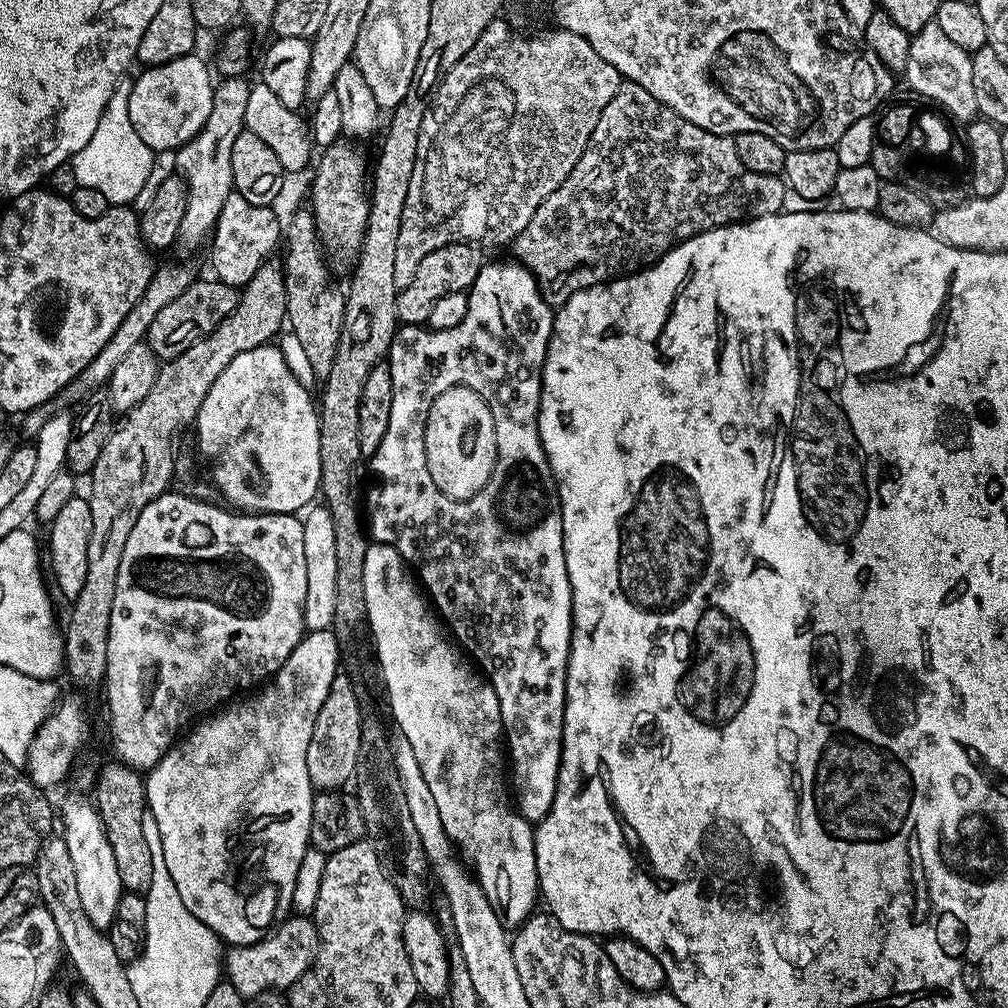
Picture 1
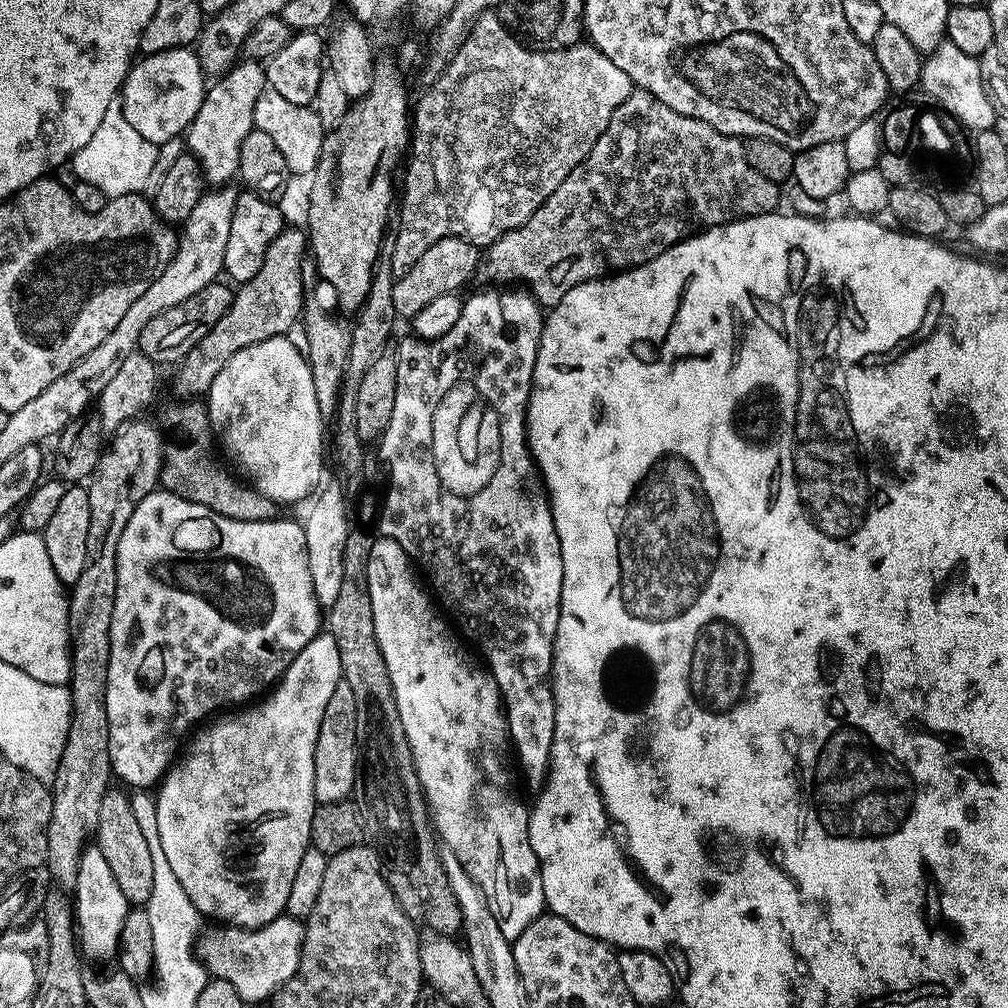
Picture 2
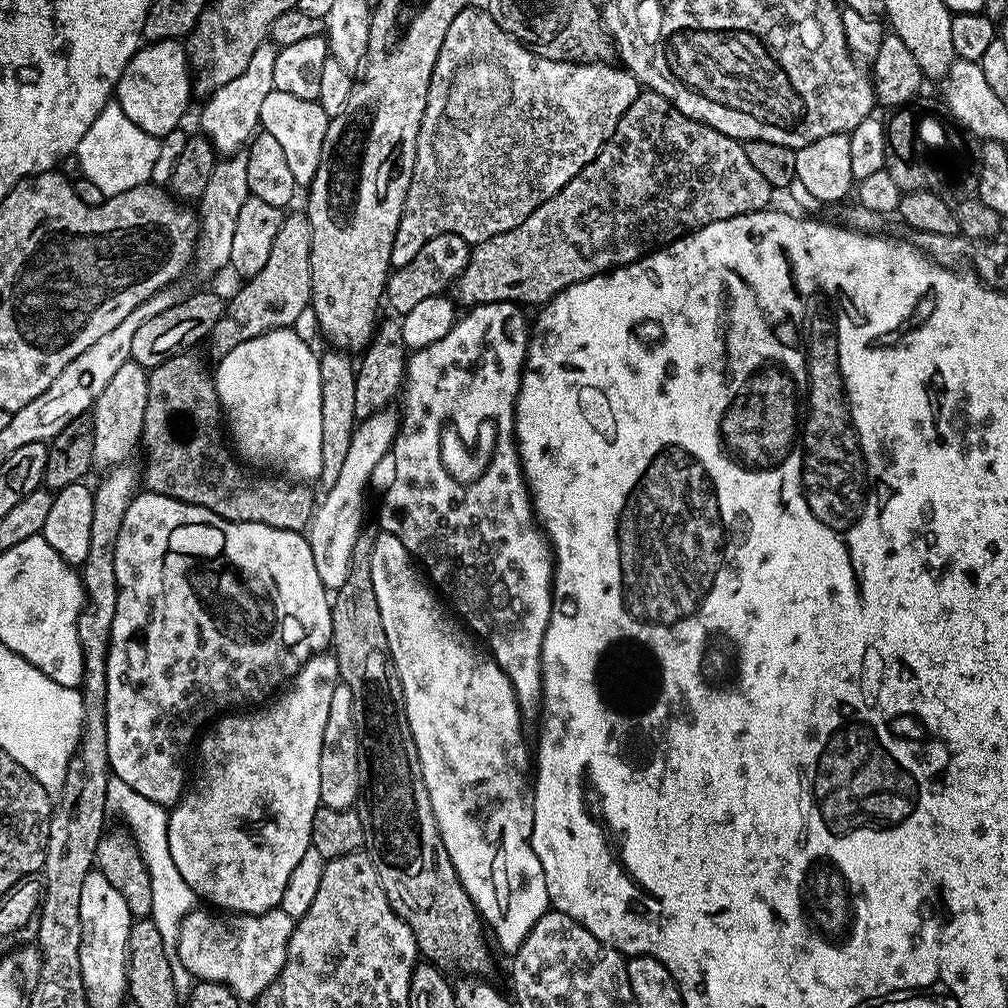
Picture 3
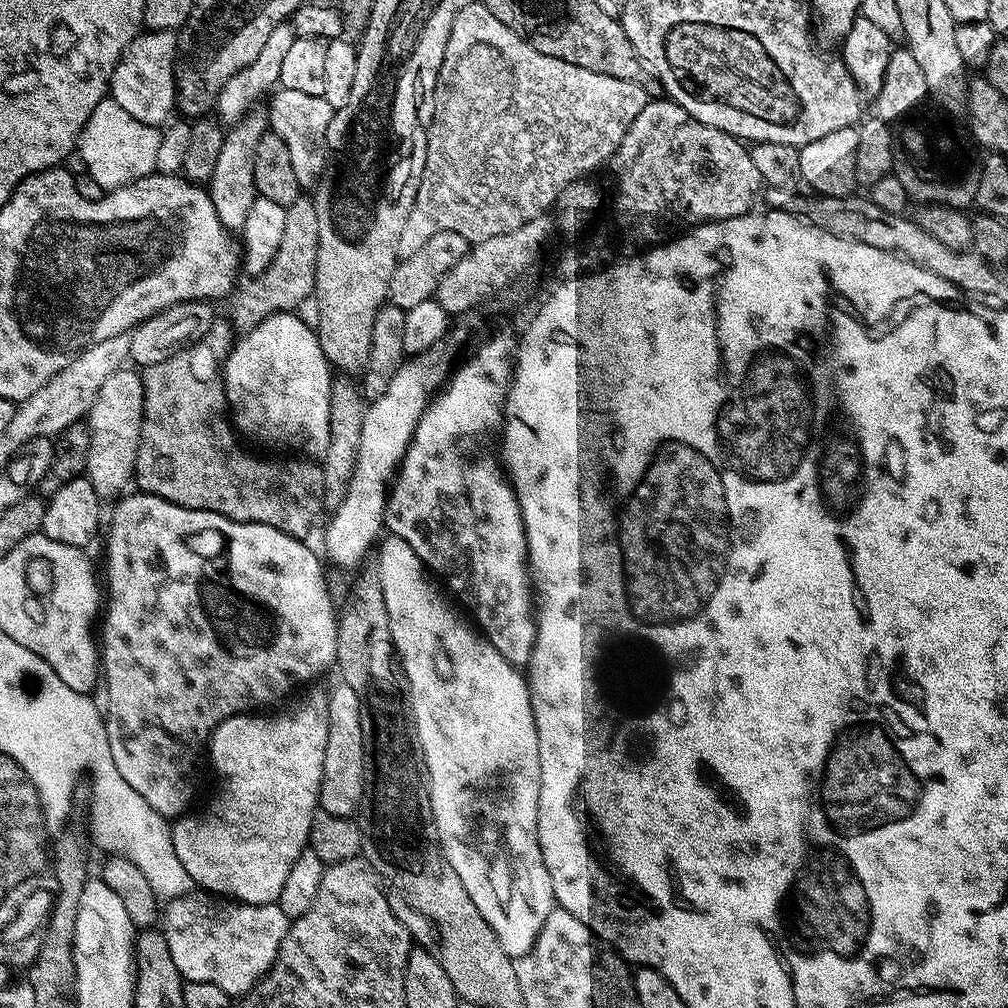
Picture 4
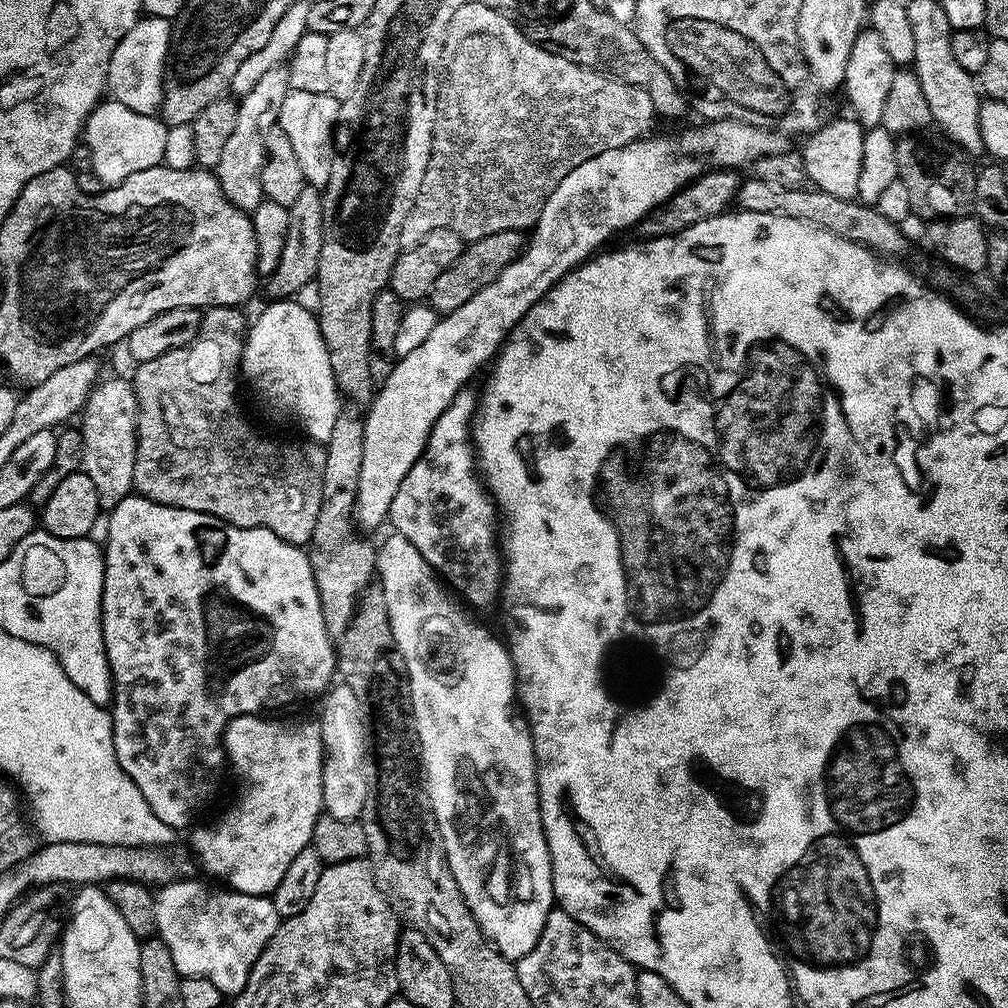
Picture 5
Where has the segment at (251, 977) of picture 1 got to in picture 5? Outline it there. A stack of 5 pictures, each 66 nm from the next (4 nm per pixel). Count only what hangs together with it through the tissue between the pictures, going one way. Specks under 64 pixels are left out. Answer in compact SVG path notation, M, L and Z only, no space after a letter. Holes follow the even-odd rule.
M175 880L165 883L161 887L165 888L155 893L154 902L158 938L166 942L166 946L170 946L174 966L179 970L181 977L210 978L210 982L214 982L214 986L218 986L220 992L225 994L240 992L250 978L250 970L254 962L258 962L262 950L266 950L270 938L274 938L280 925L282 918L274 902L268 896L242 894L232 891L227 886L211 888L200 880Z

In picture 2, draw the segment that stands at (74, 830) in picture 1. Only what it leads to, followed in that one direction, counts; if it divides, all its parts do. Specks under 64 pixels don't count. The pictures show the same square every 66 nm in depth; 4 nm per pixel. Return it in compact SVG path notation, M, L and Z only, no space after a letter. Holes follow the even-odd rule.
M88 846L80 855L74 895L76 895L74 922L78 927L79 943L85 949L88 947L94 955L111 961L115 957L116 947L120 944L122 922L126 922L126 914L130 910L130 905L122 894L118 882L114 882L114 874L106 863L106 858L102 858L102 850Z

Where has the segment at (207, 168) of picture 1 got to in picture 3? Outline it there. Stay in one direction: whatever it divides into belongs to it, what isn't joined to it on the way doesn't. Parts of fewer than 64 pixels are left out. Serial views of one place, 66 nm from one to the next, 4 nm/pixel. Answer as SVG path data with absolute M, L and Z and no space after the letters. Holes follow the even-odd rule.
M271 43L260 44L258 50L254 50L254 55L251 56L250 63L246 65L246 70L242 70L238 78L226 82L222 90L218 90L203 101L204 109L200 112L199 131L207 136L217 153L239 153L256 135L260 128L262 102L266 102L266 94L274 90L276 53L277 49Z

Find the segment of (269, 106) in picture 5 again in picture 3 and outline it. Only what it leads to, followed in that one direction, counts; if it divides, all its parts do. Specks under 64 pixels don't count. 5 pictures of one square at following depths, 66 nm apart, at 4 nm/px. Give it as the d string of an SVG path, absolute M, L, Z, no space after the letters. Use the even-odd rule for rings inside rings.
M232 154L217 163L214 174L210 174L210 183L198 201L198 239L194 268L204 276L227 269L230 265L230 245L234 243L234 222L242 202L250 195L246 182L247 155Z

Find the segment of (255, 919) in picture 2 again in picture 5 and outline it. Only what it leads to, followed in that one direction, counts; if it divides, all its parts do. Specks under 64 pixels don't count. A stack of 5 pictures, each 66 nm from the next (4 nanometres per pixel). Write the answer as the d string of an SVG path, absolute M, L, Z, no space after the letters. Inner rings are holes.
M264 714L254 716L239 716L228 723L228 729L224 731L224 750L227 763L232 764L232 768L240 776L248 776L248 785L244 788L244 793L236 800L236 805L229 810L225 816L217 818L213 824L204 824L201 828L193 827L192 832L192 852L200 859L200 864L212 876L217 876L217 881L223 882L234 892L242 894L254 894L255 896L268 896L282 882L282 874L286 874L286 869L290 867L290 862L298 858L302 849L309 847L312 842L312 831L316 825L316 819L322 815L324 799L322 798L322 766L324 765L324 743L320 733L320 725L315 719L296 720L291 724L288 720L267 720L269 717Z

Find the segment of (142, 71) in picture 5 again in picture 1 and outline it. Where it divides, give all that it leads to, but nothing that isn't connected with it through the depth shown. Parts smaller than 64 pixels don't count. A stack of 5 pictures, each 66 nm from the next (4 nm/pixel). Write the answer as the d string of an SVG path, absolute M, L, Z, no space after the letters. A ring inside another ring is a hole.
M196 54L183 56L171 60L169 64L145 67L144 73L132 80L128 99L130 122L134 122L134 130L138 130L138 138L142 138L142 142L146 142L146 146L150 146L153 153L175 152L177 148L193 140L202 130L202 126L206 126L206 118L210 118L214 91L213 73L210 68L208 73L207 66L199 60L198 56Z

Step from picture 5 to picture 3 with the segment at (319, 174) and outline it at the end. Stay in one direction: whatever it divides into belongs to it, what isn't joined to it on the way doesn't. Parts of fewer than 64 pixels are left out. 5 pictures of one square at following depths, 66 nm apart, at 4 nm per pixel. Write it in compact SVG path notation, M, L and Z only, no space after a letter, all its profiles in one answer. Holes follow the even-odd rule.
M273 90L266 94L266 102L262 102L260 128L274 134L275 140L281 144L298 186L311 184L314 174L318 174L318 162L322 158L322 142L326 138L329 119L319 100L294 98L294 94L282 94Z

